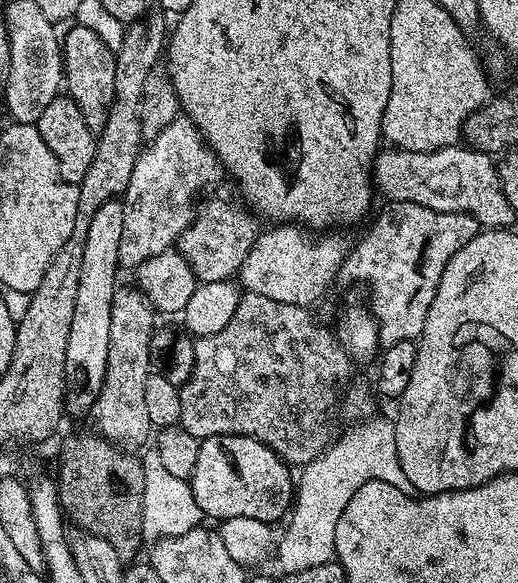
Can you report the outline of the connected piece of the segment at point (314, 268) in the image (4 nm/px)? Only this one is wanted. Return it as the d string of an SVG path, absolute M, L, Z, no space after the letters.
M282 222L277 226L272 226L269 228L272 228L269 232L261 231L259 235L257 235L254 246L250 250L250 254L246 254L246 260L242 262L242 266L240 267L240 271L238 273L239 287L243 289L244 292L262 294L262 298L270 298L273 302L286 302L287 304L293 304L294 306L302 306L303 308L311 309L313 307L312 303L314 303L315 300L322 299L324 296L324 291L326 291L332 283L337 283L340 268L344 265L344 260L348 257L348 253L350 251L350 240L347 240L347 238L340 233L343 231L340 230L328 230L323 234L317 234L315 231L309 230L307 227L291 222Z

